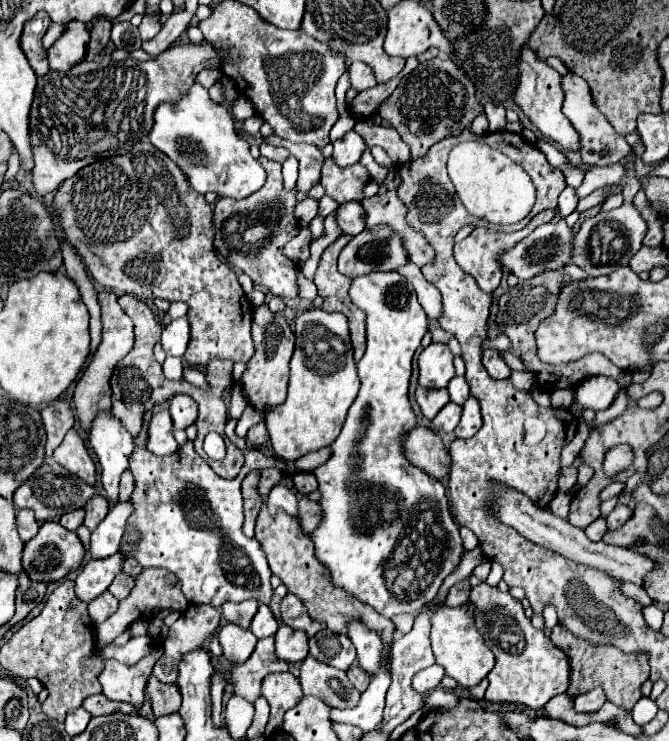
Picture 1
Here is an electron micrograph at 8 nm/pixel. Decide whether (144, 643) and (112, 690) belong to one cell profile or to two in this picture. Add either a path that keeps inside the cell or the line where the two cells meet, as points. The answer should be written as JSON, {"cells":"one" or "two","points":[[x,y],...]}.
{"cells":"two","points":[[105,661],[115,660],[125,665],[135,665],[140,662],[140,659],[148,655],[150,651],[153,651],[154,645],[157,645]]}

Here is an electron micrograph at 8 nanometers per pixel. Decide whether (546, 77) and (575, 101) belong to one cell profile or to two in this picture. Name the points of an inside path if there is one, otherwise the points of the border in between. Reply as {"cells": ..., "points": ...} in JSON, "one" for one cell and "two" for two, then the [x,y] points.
{"cells":"two","points":[[561,77],[561,86],[565,93],[563,112],[564,115],[568,116],[572,127],[576,129],[577,134],[580,136],[580,141]]}

